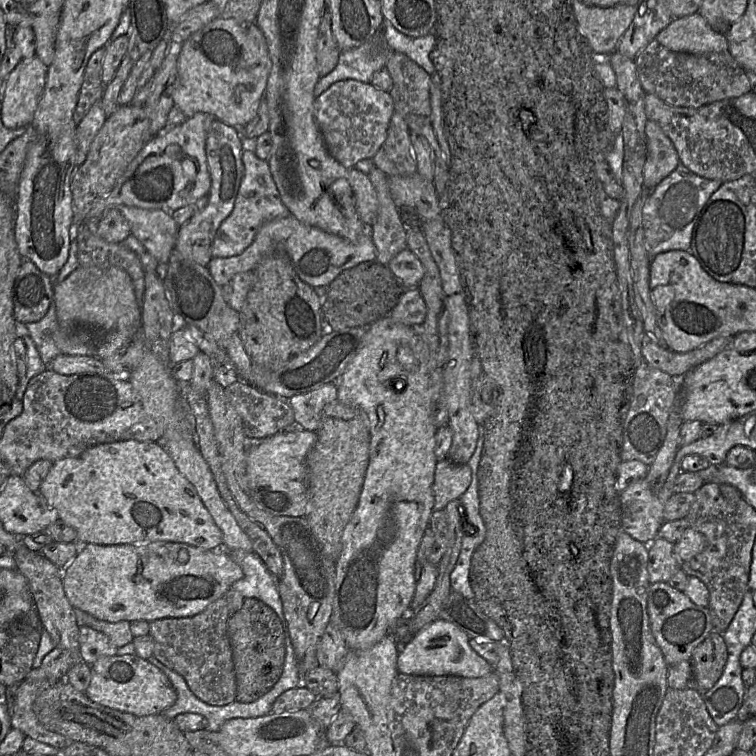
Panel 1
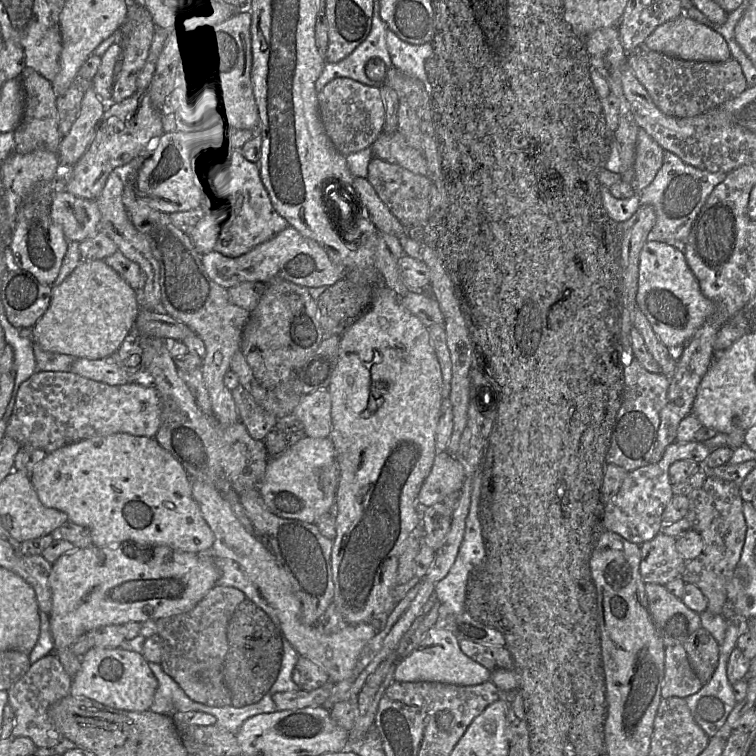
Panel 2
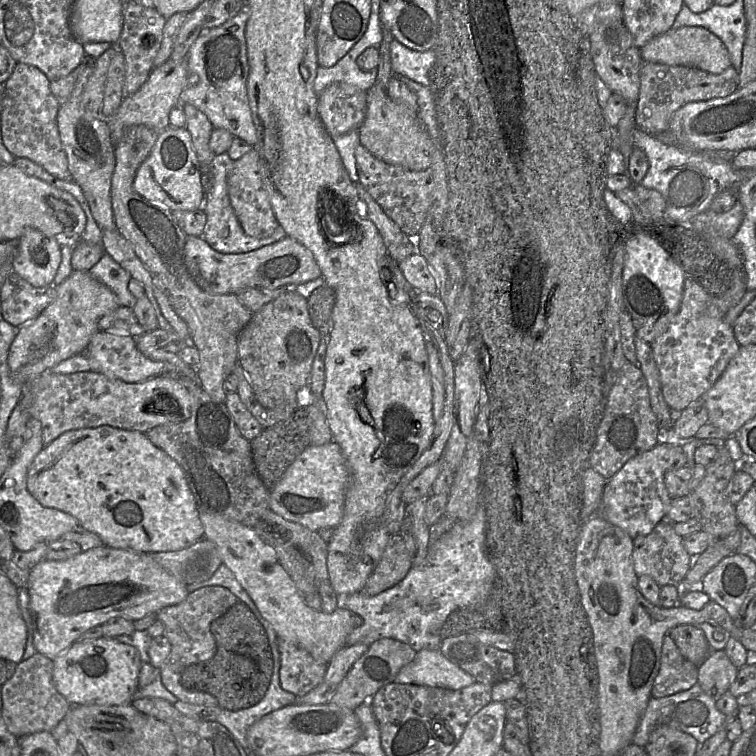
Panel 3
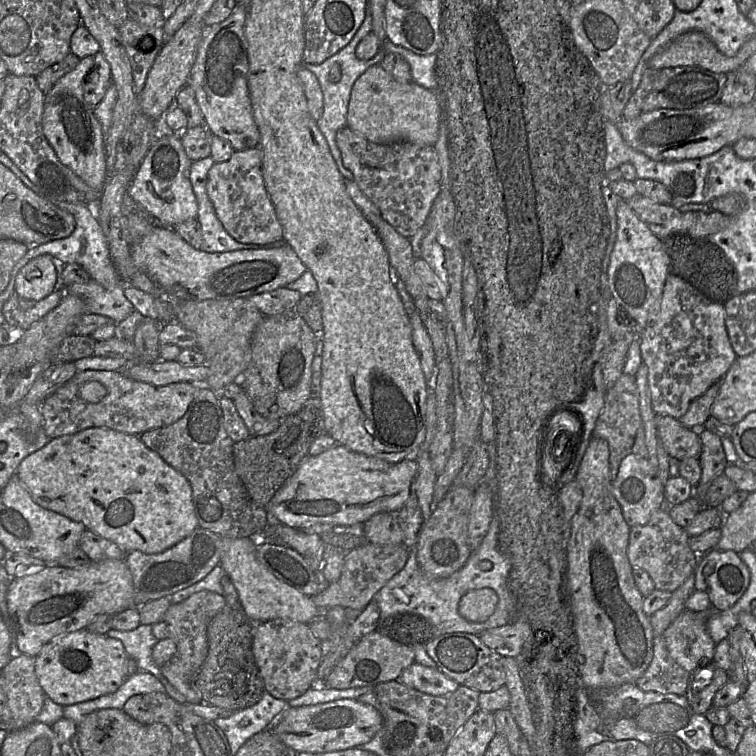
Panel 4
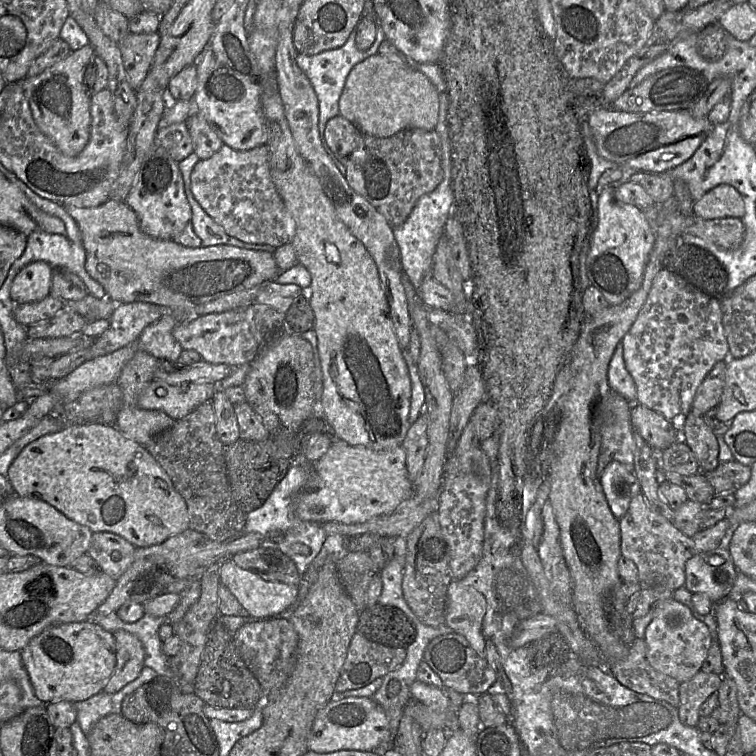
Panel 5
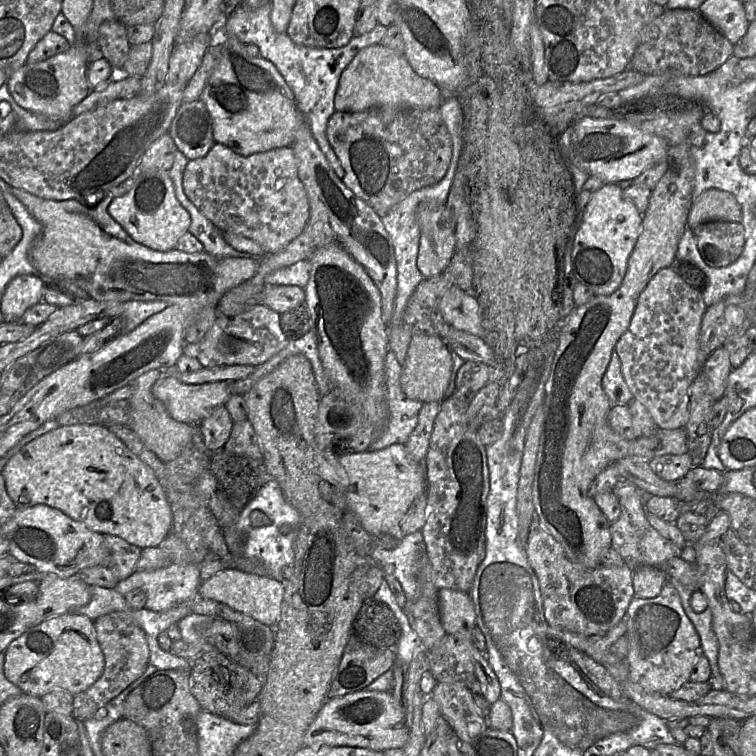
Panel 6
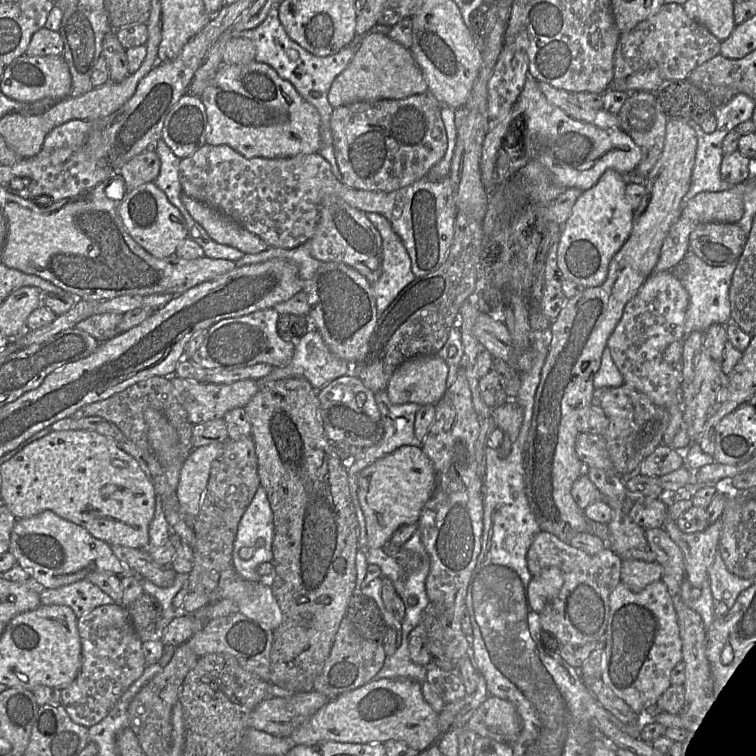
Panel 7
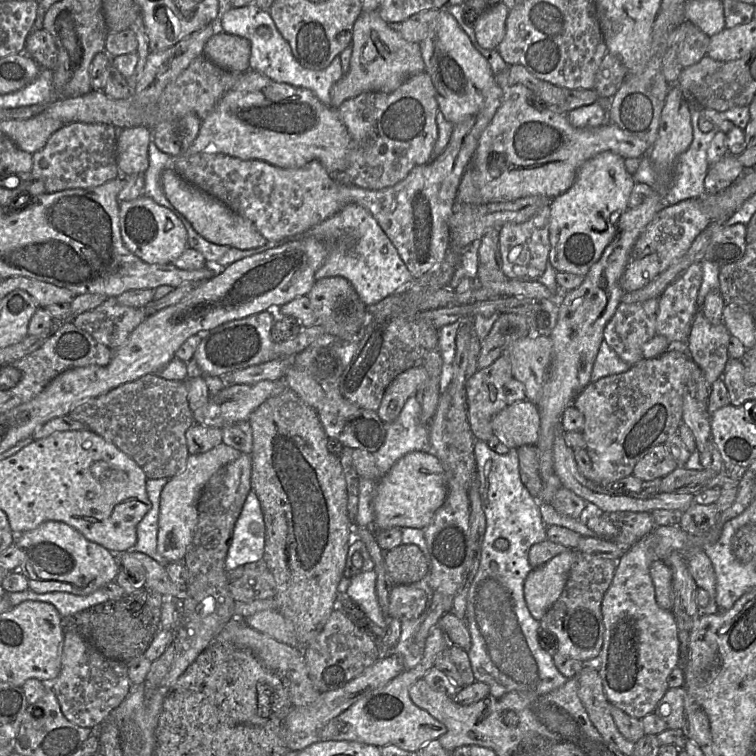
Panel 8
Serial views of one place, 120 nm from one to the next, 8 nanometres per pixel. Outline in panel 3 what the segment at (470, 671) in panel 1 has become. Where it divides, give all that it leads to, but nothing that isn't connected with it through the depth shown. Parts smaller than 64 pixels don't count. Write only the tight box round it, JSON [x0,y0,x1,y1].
[394,649,476,690]

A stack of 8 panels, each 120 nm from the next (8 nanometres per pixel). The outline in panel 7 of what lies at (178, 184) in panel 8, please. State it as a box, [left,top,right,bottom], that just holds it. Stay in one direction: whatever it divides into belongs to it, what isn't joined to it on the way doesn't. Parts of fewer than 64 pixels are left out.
[181,193,268,254]

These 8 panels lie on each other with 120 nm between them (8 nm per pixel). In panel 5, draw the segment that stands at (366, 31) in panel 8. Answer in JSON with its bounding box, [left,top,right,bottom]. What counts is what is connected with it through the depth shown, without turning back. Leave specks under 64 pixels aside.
[339,54,439,138]

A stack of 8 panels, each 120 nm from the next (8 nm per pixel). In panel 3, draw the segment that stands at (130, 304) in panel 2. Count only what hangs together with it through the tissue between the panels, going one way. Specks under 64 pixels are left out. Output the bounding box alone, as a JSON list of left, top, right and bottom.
[8,271,119,383]

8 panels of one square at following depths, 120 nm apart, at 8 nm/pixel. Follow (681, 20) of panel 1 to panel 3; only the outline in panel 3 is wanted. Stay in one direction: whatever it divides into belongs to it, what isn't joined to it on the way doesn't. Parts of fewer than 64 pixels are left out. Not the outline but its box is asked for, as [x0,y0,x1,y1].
[640,27,732,74]

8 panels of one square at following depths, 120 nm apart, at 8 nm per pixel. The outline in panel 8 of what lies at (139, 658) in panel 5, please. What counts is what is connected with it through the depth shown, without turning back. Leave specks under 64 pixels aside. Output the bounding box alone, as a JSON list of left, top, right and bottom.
[49,629,132,728]

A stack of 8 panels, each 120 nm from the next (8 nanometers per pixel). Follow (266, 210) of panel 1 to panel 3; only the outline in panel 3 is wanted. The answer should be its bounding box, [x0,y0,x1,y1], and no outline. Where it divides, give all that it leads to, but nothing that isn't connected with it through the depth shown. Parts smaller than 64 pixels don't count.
[202,152,287,254]

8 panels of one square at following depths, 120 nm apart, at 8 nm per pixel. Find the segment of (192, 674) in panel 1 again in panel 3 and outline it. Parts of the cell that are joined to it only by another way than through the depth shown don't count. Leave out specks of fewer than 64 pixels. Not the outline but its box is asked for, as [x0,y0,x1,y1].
[157,585,238,706]

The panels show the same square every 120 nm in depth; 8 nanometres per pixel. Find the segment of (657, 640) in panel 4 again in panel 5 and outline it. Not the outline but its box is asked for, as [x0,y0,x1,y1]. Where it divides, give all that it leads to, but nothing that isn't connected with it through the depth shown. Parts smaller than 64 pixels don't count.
[607,637,679,707]

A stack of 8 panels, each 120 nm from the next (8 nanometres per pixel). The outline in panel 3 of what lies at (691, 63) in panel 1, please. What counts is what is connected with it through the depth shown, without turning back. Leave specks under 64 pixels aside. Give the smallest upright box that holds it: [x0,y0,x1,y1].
[635,60,739,136]

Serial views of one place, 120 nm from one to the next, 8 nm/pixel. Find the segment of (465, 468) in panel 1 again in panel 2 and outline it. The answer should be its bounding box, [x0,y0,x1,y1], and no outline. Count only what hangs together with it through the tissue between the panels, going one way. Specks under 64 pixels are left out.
[418,451,465,507]

